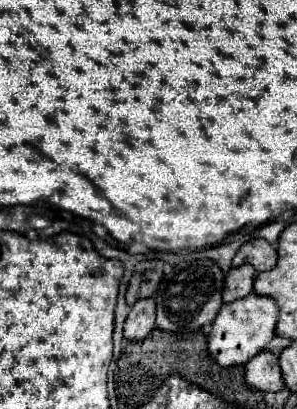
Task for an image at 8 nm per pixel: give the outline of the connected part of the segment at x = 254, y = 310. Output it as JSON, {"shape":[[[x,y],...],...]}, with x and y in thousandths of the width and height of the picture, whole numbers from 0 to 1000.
{"shape":[[[838,716],[825,731],[798,731],[785,741],[751,746],[697,819],[704,863],[724,873],[724,883],[744,897],[832,888],[852,868],[886,858],[899,839],[926,824],[933,770],[939,770],[933,736],[906,731],[899,721],[865,721],[865,716]]]}

